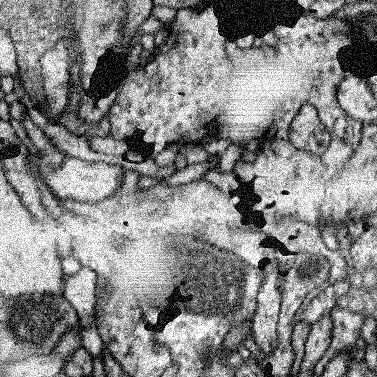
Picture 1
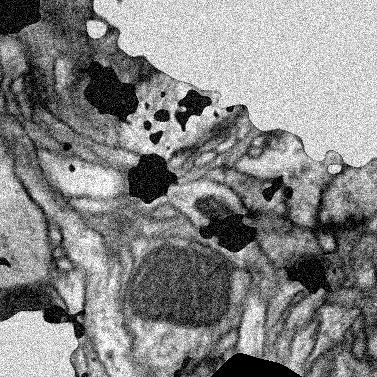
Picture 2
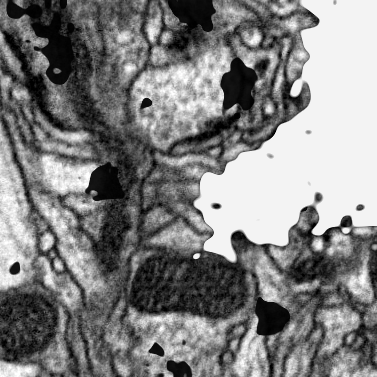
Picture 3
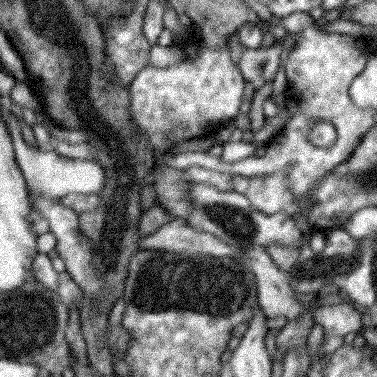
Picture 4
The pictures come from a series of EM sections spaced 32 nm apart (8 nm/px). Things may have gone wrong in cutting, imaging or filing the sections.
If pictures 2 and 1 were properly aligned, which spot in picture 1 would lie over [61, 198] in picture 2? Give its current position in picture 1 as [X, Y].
[50, 201]

